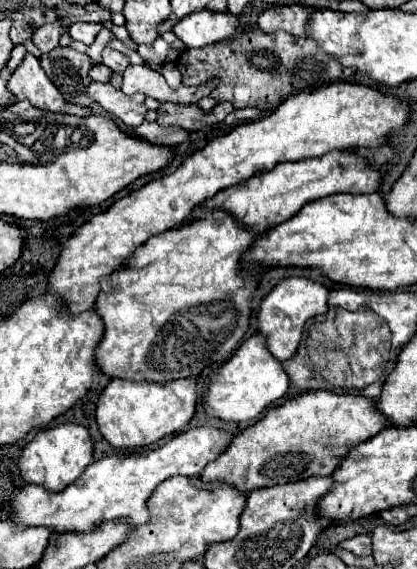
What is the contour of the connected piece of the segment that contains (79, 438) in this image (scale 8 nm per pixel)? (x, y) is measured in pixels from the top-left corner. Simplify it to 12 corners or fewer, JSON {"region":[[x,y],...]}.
{"region":[[77,423],[37,431],[23,447],[27,483],[63,491],[93,461]]}

